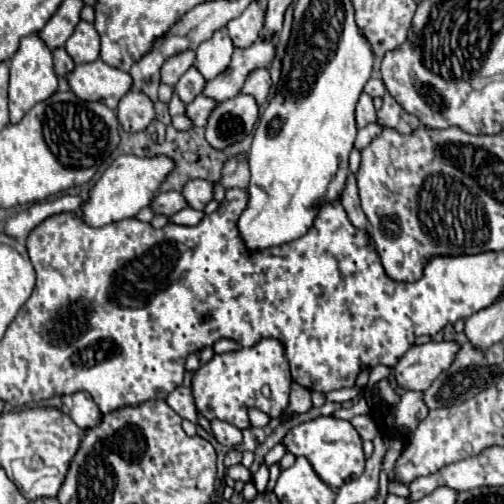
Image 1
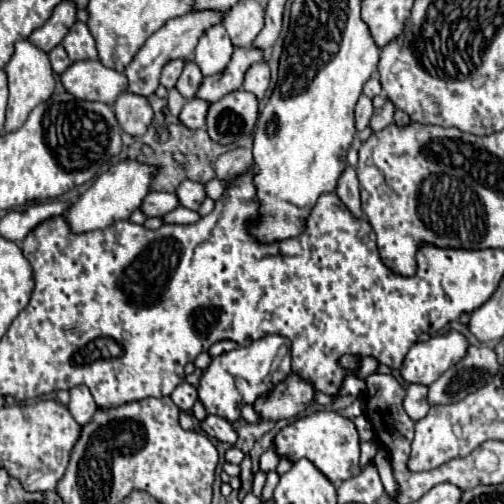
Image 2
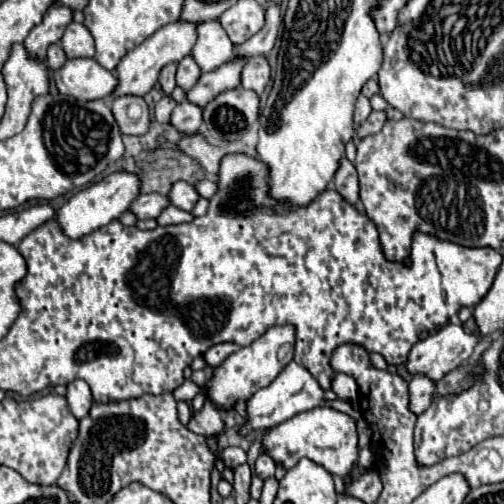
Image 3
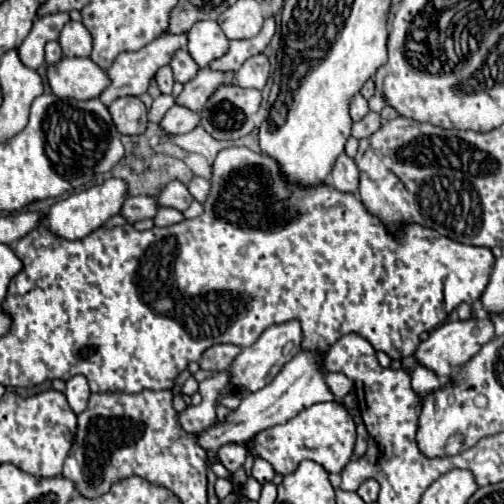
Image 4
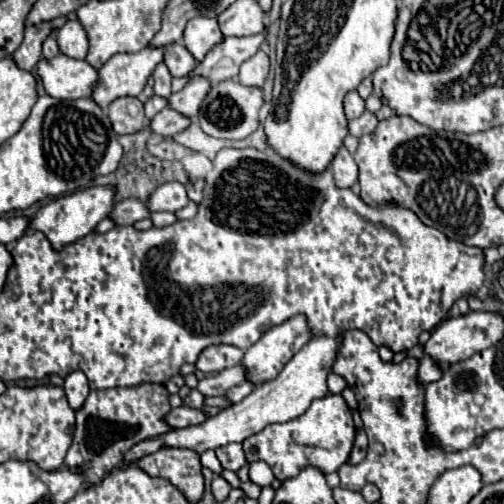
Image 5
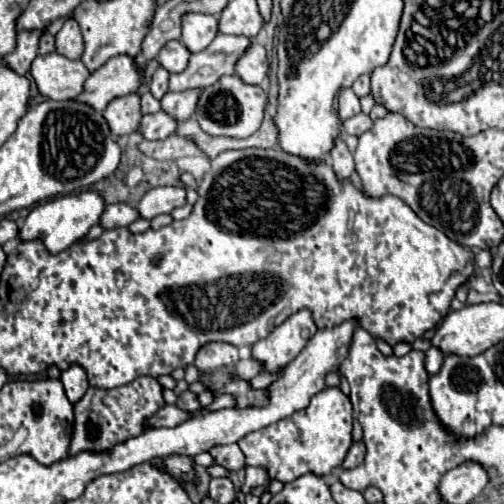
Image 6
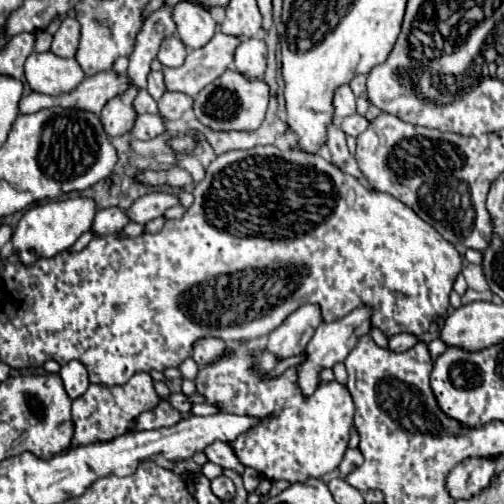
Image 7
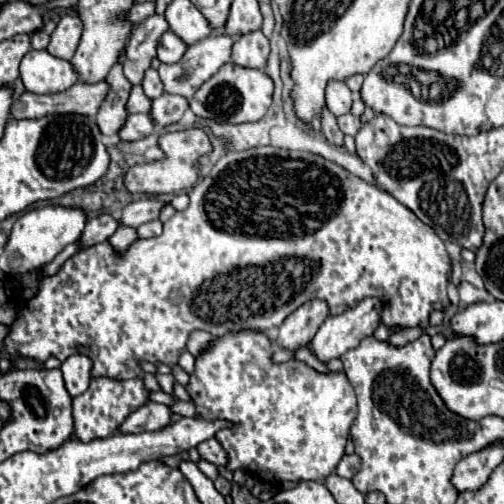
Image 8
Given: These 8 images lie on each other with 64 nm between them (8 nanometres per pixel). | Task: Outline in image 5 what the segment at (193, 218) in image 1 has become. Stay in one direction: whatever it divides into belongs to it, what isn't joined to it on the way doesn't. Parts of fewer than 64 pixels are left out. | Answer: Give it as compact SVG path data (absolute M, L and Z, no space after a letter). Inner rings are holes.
M154 212L150 218L152 218L154 226L158 226L158 228L162 228L162 226L168 226L168 224L174 224L174 222L178 220L174 212Z

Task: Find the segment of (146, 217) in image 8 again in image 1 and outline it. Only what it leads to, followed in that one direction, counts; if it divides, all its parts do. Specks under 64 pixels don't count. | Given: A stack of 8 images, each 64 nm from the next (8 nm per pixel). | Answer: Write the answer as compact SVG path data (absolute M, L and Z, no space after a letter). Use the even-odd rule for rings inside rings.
M190 180L184 186L182 194L192 208L204 210L206 204L214 198L214 182L210 182L210 180Z

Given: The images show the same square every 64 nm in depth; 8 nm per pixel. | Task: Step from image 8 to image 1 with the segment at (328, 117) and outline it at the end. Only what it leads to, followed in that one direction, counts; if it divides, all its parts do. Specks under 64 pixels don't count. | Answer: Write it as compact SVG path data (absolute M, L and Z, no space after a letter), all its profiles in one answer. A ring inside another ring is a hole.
M354 174L348 176L348 184L342 192L342 198L340 198L350 222L360 228L362 232L368 232L368 220L360 208L360 198L358 198L358 188L356 188L356 180L354 180Z

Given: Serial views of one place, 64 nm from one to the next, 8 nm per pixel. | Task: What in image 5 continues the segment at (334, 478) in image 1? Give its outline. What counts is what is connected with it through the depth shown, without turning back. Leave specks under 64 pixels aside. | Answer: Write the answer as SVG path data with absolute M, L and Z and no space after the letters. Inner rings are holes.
M328 394L326 398L314 400L300 418L294 418L286 424L272 424L256 436L244 440L244 452L248 462L264 460L278 480L292 478L310 464L320 468L324 474L330 474L336 472L344 462L348 462L354 436L356 428L344 398L338 394Z

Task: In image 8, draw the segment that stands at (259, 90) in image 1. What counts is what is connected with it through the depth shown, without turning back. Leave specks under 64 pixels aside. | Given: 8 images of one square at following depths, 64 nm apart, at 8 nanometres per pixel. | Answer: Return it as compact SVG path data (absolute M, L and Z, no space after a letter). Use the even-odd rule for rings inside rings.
M258 30L258 32L236 38L234 48L232 48L232 60L234 60L234 64L238 64L242 68L266 70L268 52L270 52L268 38Z

